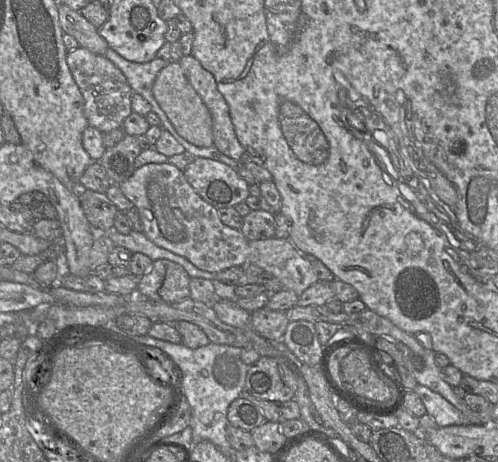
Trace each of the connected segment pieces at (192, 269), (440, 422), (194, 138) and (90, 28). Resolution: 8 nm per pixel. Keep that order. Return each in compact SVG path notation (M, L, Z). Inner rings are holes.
M111 229L110 231L100 233L107 235L116 244L116 246L124 247L132 253L143 253L153 261L157 259L168 259L176 262L186 270L190 278L198 277L211 281L215 279L215 273L198 269L186 258L159 247L151 240L149 240L143 232L132 230L129 234L123 235L120 234L117 230Z
M418 384L413 391L420 397L426 413L435 420L438 427L473 425L467 424L467 419L457 408L428 387Z
M172 62L157 74L152 88L153 96L176 132L197 147L213 146L212 117L209 109L193 88L178 62Z
M59 3L57 7L63 33L73 36L80 47L94 54L105 56L109 45L99 34L99 30L80 12L72 10L64 3Z

